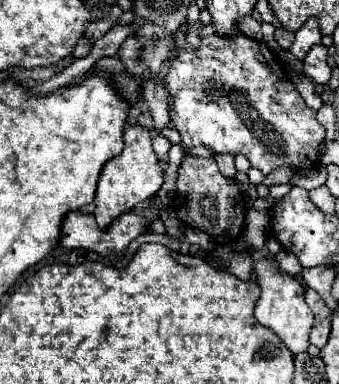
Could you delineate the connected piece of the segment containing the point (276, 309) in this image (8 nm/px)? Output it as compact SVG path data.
M270 259L258 261L254 265L254 275L256 275L256 285L260 287L260 297L256 301L256 311L254 311L256 321L272 329L294 355L304 353L308 347L308 335L310 335L312 321L314 321L314 315L304 301L304 289L292 275L284 273Z

